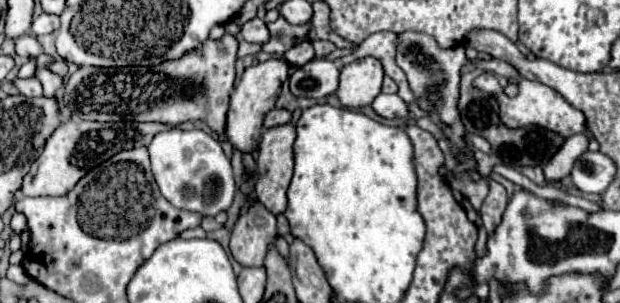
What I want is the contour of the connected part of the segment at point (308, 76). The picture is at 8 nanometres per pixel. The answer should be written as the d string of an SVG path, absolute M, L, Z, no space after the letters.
M313 58L293 72L293 94L305 98L325 98L339 88L339 68L325 58Z

